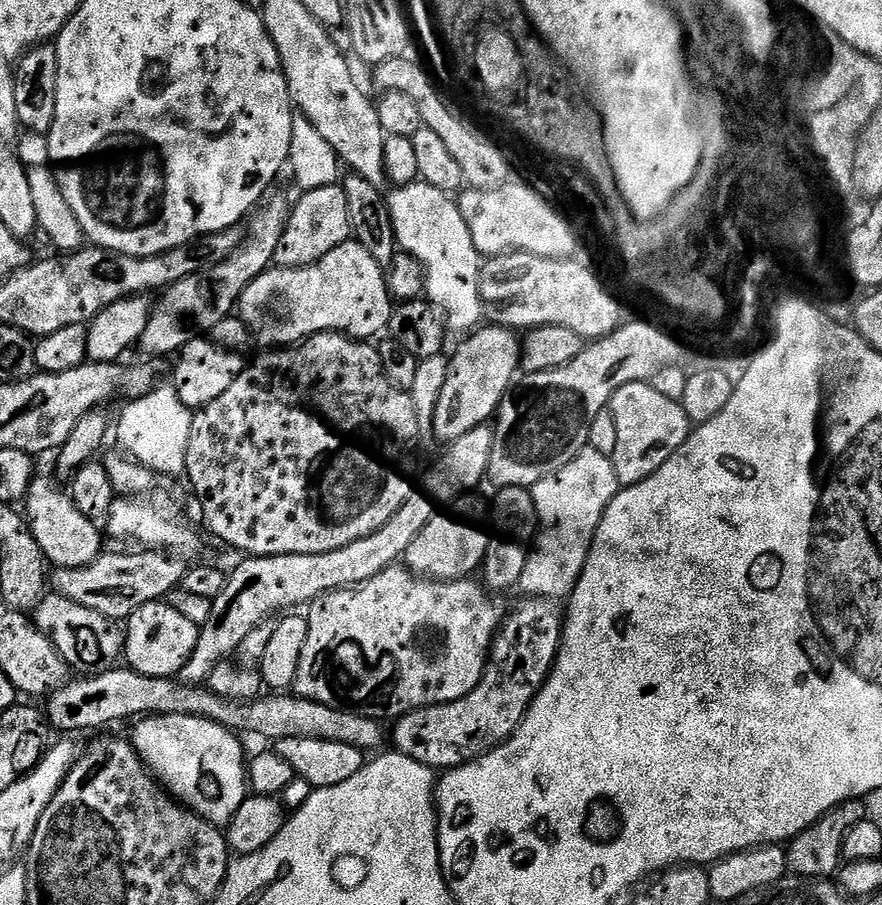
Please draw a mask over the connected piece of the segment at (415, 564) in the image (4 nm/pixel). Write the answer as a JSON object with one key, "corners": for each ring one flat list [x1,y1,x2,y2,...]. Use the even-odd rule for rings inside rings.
{"corners":[[436,515,426,522,422,534,410,542,402,557,409,572,429,580,462,580,481,567,487,552,489,533,472,516]]}

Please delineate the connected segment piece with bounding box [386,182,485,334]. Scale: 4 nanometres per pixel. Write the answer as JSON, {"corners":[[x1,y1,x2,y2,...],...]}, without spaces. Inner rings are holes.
{"corners":[[423,182,391,190,393,192,389,191,386,199,399,251,408,252,423,265,427,299,442,313,447,331,471,333,485,315,480,293,482,257,474,246,474,238,470,238,470,229,462,219,459,203,449,193,434,190,434,186]]}

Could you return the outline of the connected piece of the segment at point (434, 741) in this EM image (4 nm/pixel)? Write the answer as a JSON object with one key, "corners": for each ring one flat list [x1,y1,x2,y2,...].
{"corners":[[521,599,516,612,509,611,501,623,499,632,492,642,488,654,488,665,484,667,482,678,470,694,445,704,431,704,428,708,415,708,404,716,395,717,390,728,390,744,397,752,406,754,406,758,414,758,414,762,422,762,422,766,433,770,461,768,463,764,477,760,486,755,492,748,509,740,514,730,522,722,528,712,532,700,540,692,540,688,552,673,552,663,560,649,560,635,564,633,564,612,555,600]]}

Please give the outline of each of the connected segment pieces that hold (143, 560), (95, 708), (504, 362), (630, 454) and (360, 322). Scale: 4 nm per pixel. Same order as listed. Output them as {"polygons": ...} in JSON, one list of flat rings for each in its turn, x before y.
{"polygons":[[[136,550,140,552,105,551,94,562,84,568,58,568,51,573,50,588,86,610,94,610,113,622,127,621,138,606,146,606,155,600,163,601,168,593,181,587,184,582,186,564,176,554,164,550]],[[127,666,69,679,68,683,47,697,46,704,46,719,55,731,57,728,64,732,60,734,84,732,87,728,104,728,115,720,128,720,131,716,144,718,155,714,206,718,237,734,249,732,269,742,282,738,322,738,326,742,346,742,346,746,361,748,365,754,371,753,371,748,378,747,386,740,386,728,381,721,357,712,343,712,322,706,295,694,264,694,254,700,230,700,212,693,207,686,186,684,176,678,139,676]],[[477,327,471,334,465,335,456,353,451,353,446,386,442,386,442,394,438,396,431,427,431,431,436,432,437,438,443,442,462,438,462,434,474,430,474,426,489,423,513,387,516,371,521,371,521,337,511,328,484,327]],[[650,382,619,388,612,396,610,411,618,426,618,447,614,449,612,465,622,486,650,478,650,474,654,474,654,470,658,470,658,466,662,466,662,462,666,462,666,458,670,458,670,454,677,452,688,440,690,421,684,405,654,390]],[[350,238,342,246,330,250,330,254,326,254,326,258,322,258,317,264,305,268,273,266,258,278,254,278,254,282,250,282,250,286,246,286,240,296,238,318,243,322,249,337,255,343,257,340,261,344,261,349,279,350,295,346,301,340,309,340,319,332,342,332,345,336,363,341,379,337,387,329,393,307,394,301,388,294,385,269,378,262,374,262,366,246]]]}

